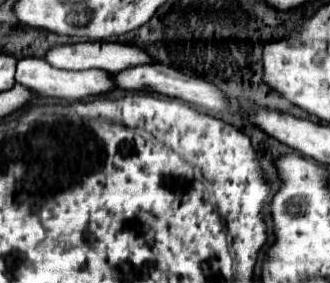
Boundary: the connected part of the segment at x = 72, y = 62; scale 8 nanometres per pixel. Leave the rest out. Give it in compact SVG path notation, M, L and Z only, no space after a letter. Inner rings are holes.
M88 41L54 47L46 53L46 61L58 69L104 69L110 73L154 63L142 47L110 41Z

